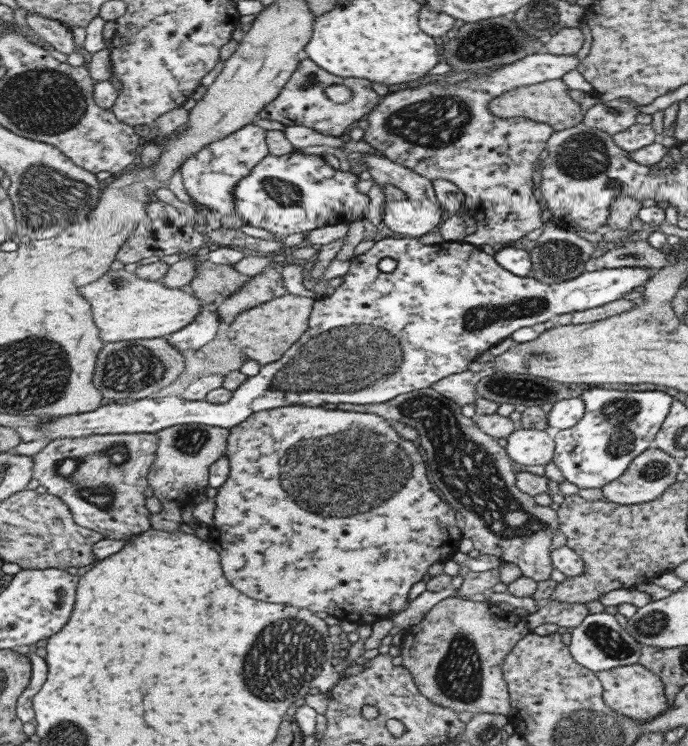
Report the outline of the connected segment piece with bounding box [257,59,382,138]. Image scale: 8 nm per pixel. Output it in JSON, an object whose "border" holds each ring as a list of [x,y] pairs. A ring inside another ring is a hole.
{"border":[[[310,59],[301,60],[297,69],[292,74],[289,82],[280,90],[278,97],[274,98],[264,110],[258,114],[257,119],[268,119],[280,122],[288,126],[306,126],[336,138],[349,128],[353,122],[361,121],[368,117],[382,98],[377,96],[372,89],[372,84],[366,79],[341,78],[330,74],[327,70],[320,68]],[[331,85],[344,85],[351,91],[351,97],[344,104],[335,104],[325,94],[325,89]]]}

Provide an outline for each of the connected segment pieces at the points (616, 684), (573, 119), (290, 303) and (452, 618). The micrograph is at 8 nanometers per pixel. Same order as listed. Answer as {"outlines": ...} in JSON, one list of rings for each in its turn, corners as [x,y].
{"outlines":[[[[630,662],[628,666],[601,670],[595,675],[600,679],[603,686],[604,702],[616,713],[620,713],[628,719],[645,723],[669,707],[661,678],[639,662]]],[[[562,79],[542,82],[530,86],[514,88],[502,96],[494,98],[489,104],[492,115],[502,118],[520,118],[549,125],[555,131],[568,129],[583,123],[585,118],[580,103],[570,97],[570,89]]],[[[287,292],[281,297],[245,310],[237,314],[233,322],[226,327],[229,341],[261,366],[277,362],[309,328],[308,321],[314,301],[311,297]]],[[[457,597],[440,600],[424,616],[423,620],[404,630],[400,642],[402,665],[412,675],[418,691],[434,704],[459,712],[498,713],[507,715],[511,710],[510,694],[501,666],[504,657],[513,646],[528,632],[526,618],[516,616],[512,611],[504,611],[500,607],[486,601],[474,601]]]]}

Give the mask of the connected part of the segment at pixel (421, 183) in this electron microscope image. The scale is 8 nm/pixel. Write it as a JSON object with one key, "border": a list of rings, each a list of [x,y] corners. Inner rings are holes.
{"border":[[[362,154],[360,160],[353,162],[353,167],[356,171],[368,170],[373,180],[379,185],[393,184],[397,186],[406,193],[408,199],[437,200],[431,180],[383,156]]]}

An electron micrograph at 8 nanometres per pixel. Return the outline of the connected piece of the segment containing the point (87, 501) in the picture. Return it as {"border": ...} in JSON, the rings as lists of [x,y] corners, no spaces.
{"border":[[[156,433],[105,434],[80,438],[54,439],[33,456],[33,478],[46,488],[46,493],[62,499],[69,506],[74,522],[96,530],[103,538],[125,540],[134,534],[144,533],[150,526],[150,511],[146,509],[147,474],[156,458],[158,437]]]}

